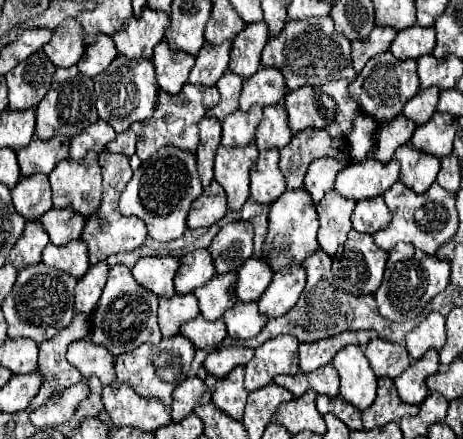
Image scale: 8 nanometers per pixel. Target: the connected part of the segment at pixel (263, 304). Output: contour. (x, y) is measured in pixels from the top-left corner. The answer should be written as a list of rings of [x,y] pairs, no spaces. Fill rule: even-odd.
[[[287,266],[275,272],[271,284],[259,298],[259,310],[261,314],[267,314],[269,318],[277,318],[279,314],[285,314],[291,310],[291,306],[297,304],[299,294],[303,292],[307,274],[303,266]]]

